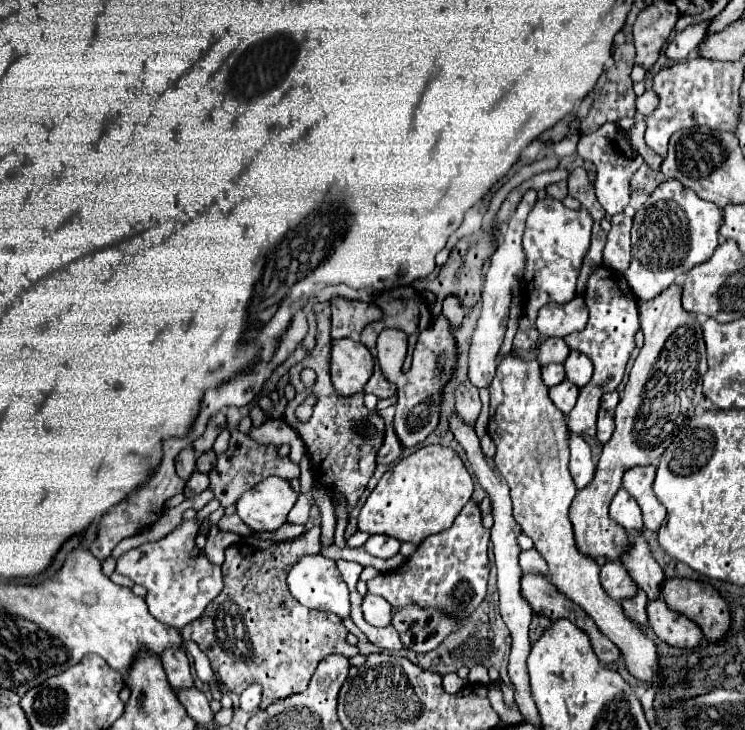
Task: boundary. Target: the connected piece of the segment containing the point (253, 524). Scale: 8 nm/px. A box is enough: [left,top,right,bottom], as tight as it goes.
[236,478,296,532]

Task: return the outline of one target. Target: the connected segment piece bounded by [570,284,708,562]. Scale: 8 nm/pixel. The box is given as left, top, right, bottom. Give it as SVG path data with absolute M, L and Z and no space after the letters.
M672 284L662 296L658 296L658 300L646 304L638 302L644 346L634 360L628 384L620 394L614 414L616 430L604 444L594 480L578 492L570 506L576 546L592 560L604 558L610 562L622 562L622 556L628 554L630 540L626 530L618 528L618 524L608 518L608 506L622 486L622 474L632 466L648 466L660 458L670 440L680 432L682 422L694 416L696 406L702 400L702 376L708 368L706 346L700 324L680 304L680 288L680 284Z

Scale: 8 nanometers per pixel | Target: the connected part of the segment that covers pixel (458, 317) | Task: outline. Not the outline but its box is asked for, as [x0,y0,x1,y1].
[442,294,468,328]

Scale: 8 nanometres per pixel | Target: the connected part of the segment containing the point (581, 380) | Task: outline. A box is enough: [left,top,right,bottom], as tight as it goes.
[564,352,592,388]

